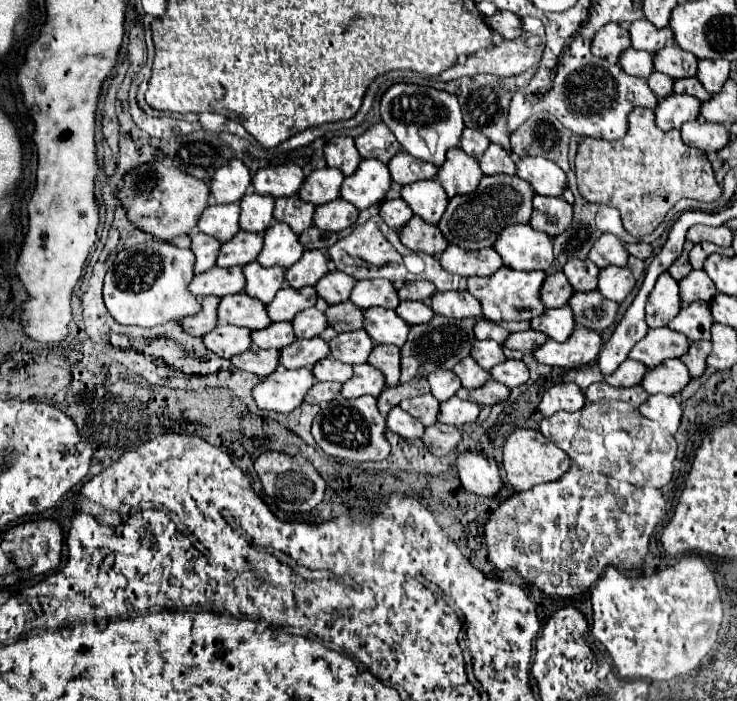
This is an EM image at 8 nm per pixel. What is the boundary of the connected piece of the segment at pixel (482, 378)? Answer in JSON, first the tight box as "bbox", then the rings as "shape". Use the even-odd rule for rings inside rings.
{"bbox":[452,357,490,389],"shape":[[[466,357],[464,361],[460,361],[452,371],[460,377],[462,387],[466,387],[466,389],[478,389],[480,385],[484,385],[490,379],[490,373],[480,369],[480,365],[476,361],[472,361],[472,357]]]}

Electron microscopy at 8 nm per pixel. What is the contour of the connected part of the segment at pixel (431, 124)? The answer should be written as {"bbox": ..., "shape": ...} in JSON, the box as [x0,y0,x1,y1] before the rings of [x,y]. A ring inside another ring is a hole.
{"bbox":[380,83,464,167],"shape":[[[398,83],[382,95],[380,113],[382,121],[396,135],[402,149],[416,159],[430,161],[440,167],[446,161],[446,151],[460,145],[464,131],[462,111],[458,99],[448,91],[438,91],[434,87],[412,83]]]}

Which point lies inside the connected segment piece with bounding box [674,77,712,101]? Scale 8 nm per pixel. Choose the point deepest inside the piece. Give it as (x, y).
(692, 86)

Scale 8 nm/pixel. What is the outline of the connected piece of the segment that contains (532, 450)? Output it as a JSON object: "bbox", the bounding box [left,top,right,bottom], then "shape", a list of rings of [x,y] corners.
{"bbox":[504,429,570,491],"shape":[[[516,429],[504,443],[504,471],[506,471],[506,481],[516,489],[516,491],[528,491],[534,485],[548,483],[560,479],[568,469],[570,469],[570,457],[558,449],[552,441],[542,437],[540,431],[536,429]]]}

